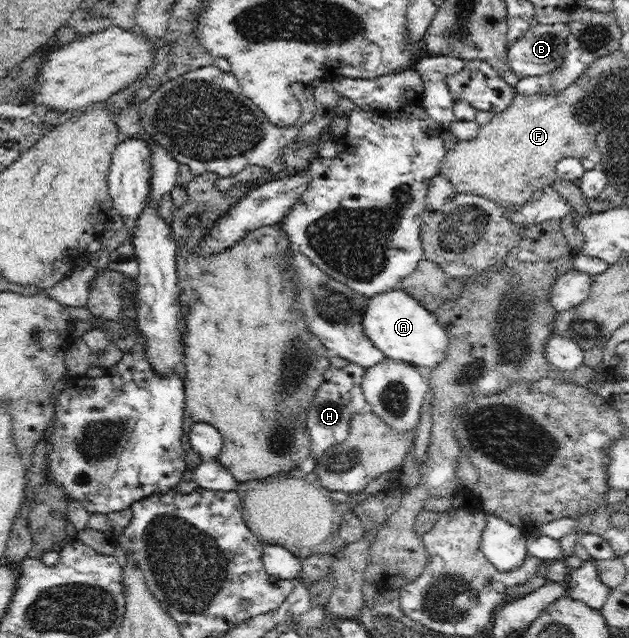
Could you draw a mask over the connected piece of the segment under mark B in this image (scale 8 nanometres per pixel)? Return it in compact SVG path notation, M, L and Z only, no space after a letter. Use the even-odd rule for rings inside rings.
M535 23L508 47L508 67L518 76L546 75L560 67L569 38L568 23Z

